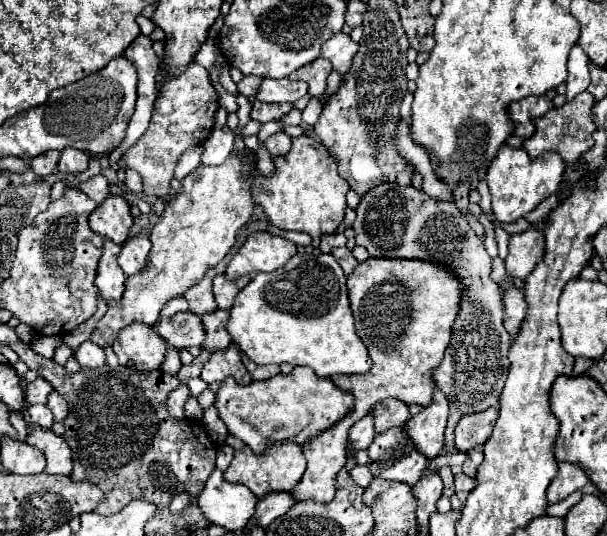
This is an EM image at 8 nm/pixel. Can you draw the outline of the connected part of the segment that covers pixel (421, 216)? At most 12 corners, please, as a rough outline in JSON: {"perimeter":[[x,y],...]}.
{"perimeter":[[378,184],[352,228],[374,258],[432,260],[464,300],[434,382],[498,406],[512,336],[492,258],[456,204]]}

